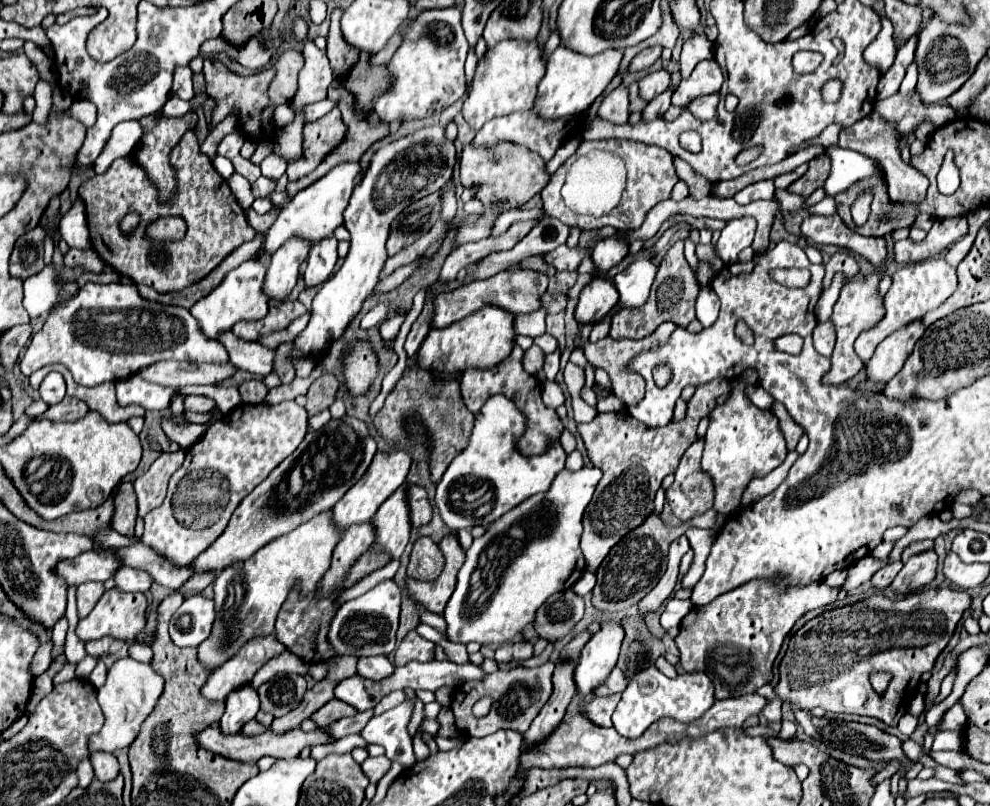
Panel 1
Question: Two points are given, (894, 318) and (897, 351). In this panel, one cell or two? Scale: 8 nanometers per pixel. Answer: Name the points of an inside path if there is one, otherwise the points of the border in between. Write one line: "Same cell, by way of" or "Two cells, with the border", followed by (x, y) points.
Two cells, with the border (871, 359), (877, 347), (887, 337), (890, 337), (891, 333), (897, 332), (899, 329), (904, 328), (905, 325), (912, 324), (913, 321), (922, 318)

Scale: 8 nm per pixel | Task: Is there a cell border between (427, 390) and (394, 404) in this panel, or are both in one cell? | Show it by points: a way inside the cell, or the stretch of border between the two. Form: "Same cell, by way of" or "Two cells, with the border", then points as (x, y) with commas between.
Same cell, by way of (413, 402)

